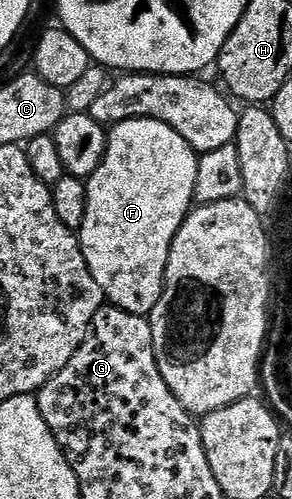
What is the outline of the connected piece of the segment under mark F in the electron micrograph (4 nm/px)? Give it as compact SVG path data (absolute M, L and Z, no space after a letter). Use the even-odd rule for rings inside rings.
M131 119L115 124L108 131L104 159L86 180L86 221L82 221L78 238L86 265L111 306L135 315L151 316L154 305L158 305L158 297L162 297L172 242L188 212L193 210L197 181L198 152L178 137L170 125L153 119Z

